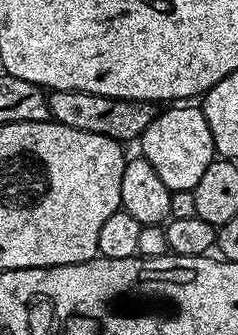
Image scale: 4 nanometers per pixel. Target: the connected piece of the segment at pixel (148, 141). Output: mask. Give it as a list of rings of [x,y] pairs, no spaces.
[[[168,106],[146,126],[146,130],[138,141],[143,159],[154,166],[158,178],[166,182],[171,192],[190,192],[198,186],[202,174],[206,174],[206,166],[217,159],[218,153],[214,146],[214,138],[210,134],[210,126],[206,122],[203,111],[199,107]]]

